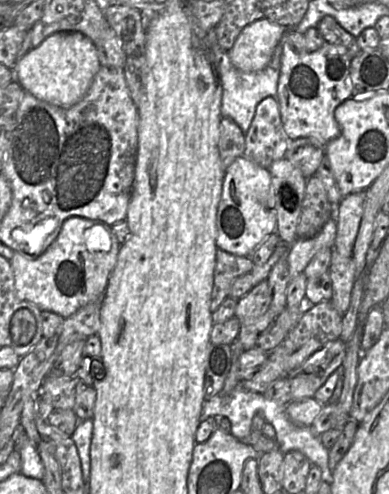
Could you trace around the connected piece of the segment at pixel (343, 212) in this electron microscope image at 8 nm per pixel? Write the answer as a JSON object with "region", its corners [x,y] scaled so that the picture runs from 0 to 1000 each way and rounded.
{"region":[[[938,389],[902,391],[877,405],[859,502],[882,520],[902,520],[936,427]]]}

